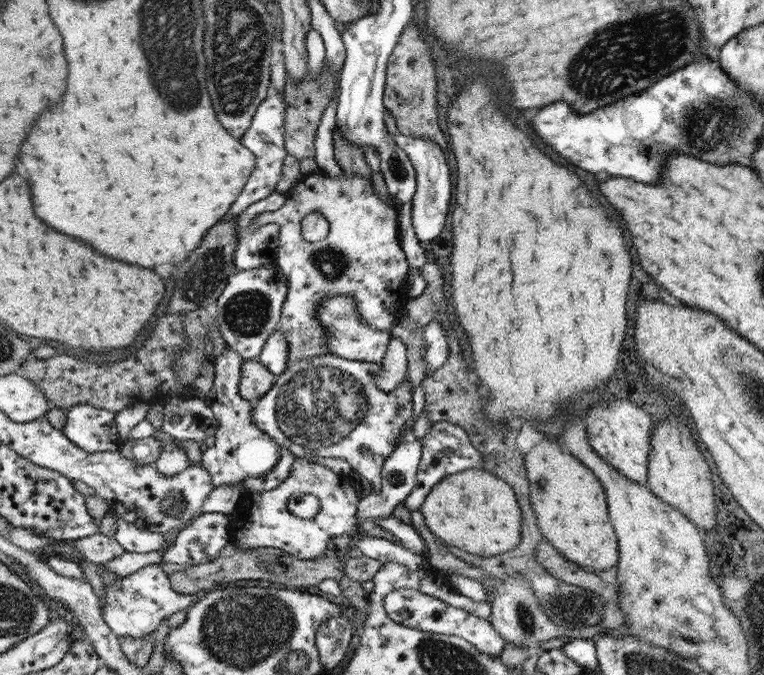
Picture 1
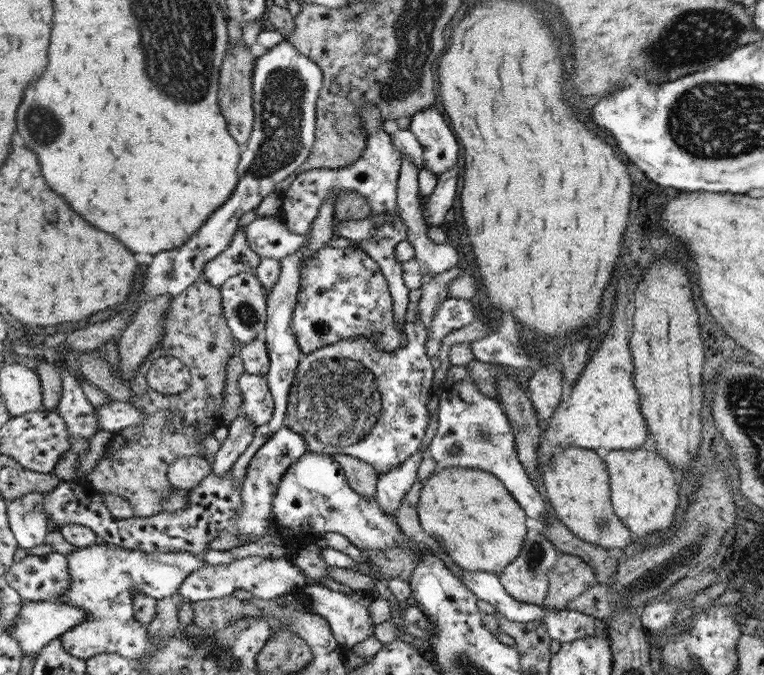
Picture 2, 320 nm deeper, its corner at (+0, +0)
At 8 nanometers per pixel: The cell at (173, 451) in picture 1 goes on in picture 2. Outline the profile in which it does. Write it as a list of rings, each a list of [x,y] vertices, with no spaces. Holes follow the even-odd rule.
[[[188,456],[175,460],[168,468],[167,479],[177,488],[196,487],[209,475],[209,464],[203,456]]]

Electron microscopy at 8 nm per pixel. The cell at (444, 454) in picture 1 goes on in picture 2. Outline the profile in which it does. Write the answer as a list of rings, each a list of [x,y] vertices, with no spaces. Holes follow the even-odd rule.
[[[450,365],[446,378],[435,395],[439,404],[439,425],[432,439],[428,454],[437,462],[437,470],[446,467],[482,469],[506,480],[506,488],[522,500],[522,508],[536,522],[545,522],[549,503],[538,492],[515,450],[515,436],[509,425],[501,401],[483,393],[478,381],[465,365]]]

